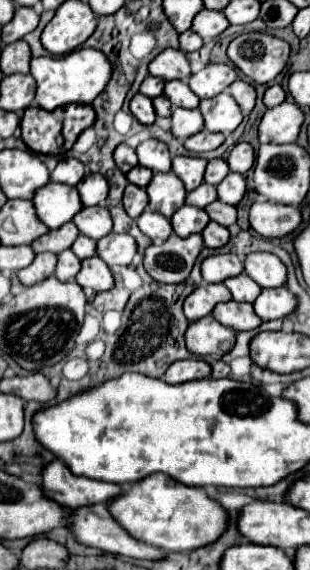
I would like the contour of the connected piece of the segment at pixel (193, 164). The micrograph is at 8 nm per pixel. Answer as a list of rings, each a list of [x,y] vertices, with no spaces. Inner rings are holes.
[[[191,156],[173,158],[173,172],[183,180],[187,192],[195,190],[203,182],[205,166],[207,166],[205,158],[191,158]]]

